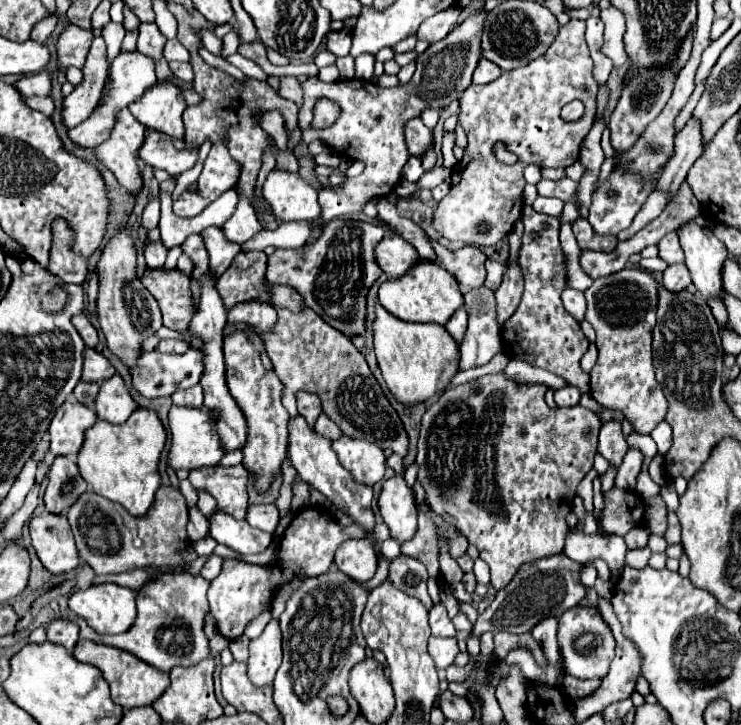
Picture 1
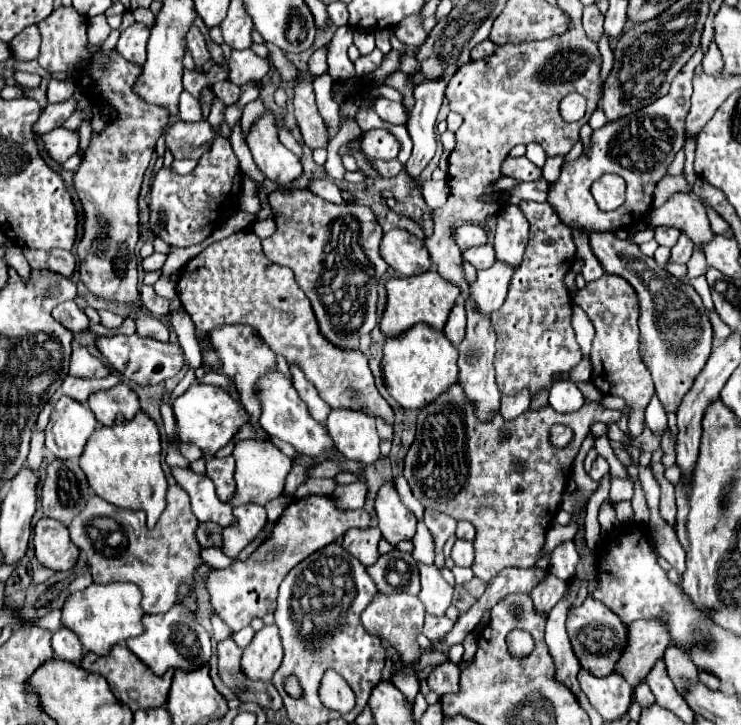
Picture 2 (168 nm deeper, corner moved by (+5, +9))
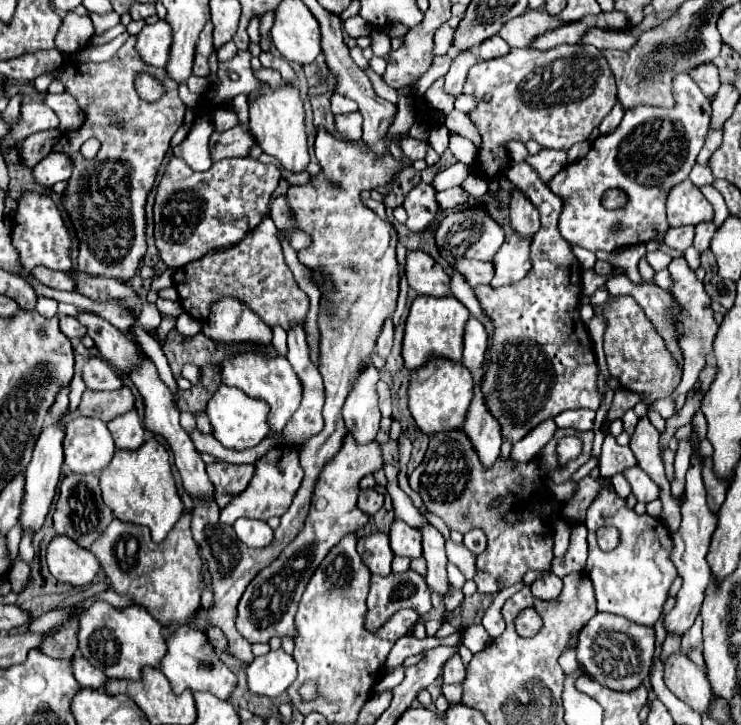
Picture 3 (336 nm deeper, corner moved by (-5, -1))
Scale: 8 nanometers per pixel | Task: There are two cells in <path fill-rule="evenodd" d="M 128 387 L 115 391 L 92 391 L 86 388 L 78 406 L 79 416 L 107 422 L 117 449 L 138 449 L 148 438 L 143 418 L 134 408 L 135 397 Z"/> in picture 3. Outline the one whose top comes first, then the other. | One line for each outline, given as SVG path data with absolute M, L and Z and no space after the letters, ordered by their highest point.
M128 387L115 391L92 391L86 388L78 406L79 416L95 417L104 422L134 408L135 397Z
M136 408L107 421L107 426L117 449L138 449L148 438L143 418L138 414Z

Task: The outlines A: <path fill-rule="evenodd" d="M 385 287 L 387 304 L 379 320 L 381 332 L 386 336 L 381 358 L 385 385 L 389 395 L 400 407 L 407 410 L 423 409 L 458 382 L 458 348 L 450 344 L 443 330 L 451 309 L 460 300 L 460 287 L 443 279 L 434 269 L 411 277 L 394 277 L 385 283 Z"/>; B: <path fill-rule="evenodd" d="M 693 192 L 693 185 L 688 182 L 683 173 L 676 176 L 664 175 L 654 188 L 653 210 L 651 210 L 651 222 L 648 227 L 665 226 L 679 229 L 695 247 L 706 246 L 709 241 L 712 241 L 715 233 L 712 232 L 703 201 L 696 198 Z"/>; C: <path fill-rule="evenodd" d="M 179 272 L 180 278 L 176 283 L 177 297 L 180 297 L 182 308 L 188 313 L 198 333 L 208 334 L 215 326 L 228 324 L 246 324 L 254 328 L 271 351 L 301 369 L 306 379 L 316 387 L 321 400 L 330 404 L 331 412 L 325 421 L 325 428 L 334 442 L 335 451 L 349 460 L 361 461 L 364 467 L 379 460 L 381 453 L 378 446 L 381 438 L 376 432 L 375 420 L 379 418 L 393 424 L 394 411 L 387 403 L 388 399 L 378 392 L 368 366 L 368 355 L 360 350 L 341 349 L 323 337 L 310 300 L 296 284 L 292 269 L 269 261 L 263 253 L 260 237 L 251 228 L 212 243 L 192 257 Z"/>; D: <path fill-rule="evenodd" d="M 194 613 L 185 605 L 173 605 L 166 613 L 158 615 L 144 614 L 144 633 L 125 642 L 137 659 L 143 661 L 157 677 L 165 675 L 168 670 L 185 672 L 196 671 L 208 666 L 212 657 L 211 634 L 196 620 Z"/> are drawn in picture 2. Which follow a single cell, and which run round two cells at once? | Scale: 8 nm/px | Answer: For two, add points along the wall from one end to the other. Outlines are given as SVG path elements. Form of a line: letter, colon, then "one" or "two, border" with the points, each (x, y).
A: two, border (442, 332), (422, 322), (414, 324), (397, 336), (386, 338)
B: two, border (692, 194), (684, 191), (674, 192), (662, 204), (653, 209)
C: two, border (331, 408), (350, 407), (360, 409), (365, 411), (374, 420)
D: one

